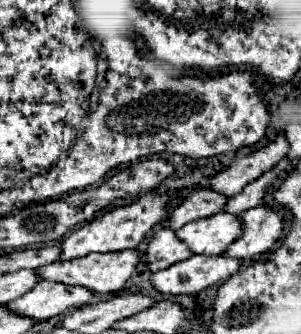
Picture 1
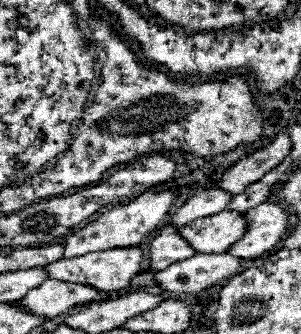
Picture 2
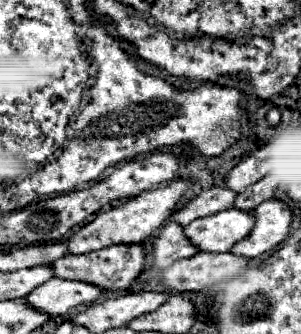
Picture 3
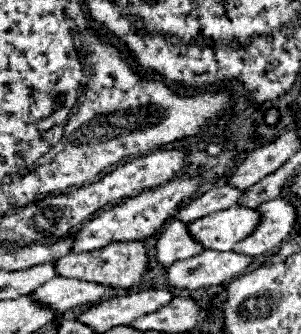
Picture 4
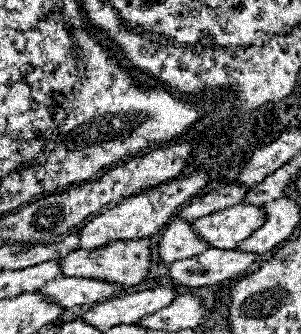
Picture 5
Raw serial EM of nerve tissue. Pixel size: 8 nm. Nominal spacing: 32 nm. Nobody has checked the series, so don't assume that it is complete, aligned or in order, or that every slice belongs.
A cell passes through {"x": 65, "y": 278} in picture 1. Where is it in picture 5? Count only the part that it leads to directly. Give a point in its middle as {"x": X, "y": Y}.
{"x": 128, "y": 262}

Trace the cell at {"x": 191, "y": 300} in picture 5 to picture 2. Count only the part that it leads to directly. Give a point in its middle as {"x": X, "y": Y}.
{"x": 174, "y": 317}

